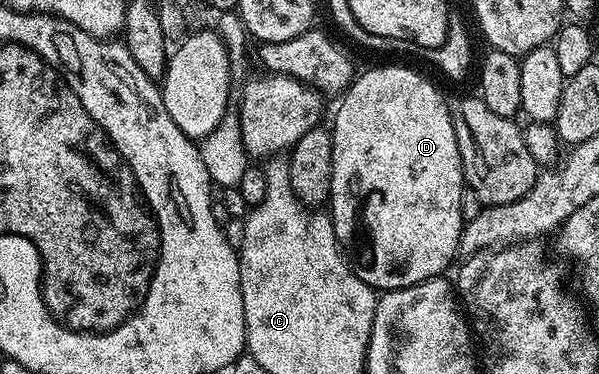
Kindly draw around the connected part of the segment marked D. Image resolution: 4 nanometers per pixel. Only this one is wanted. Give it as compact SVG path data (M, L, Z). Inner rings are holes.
M375 66L372 70L367 70L362 74L363 71L338 99L340 102L339 111L335 114L335 126L330 127L333 140L333 176L331 177L329 213L335 229L335 237L340 243L355 242L356 248L359 249L359 255L353 258L359 278L365 280L365 284L369 284L372 290L386 292L409 288L418 282L427 282L431 278L440 277L444 273L443 269L454 260L455 254L460 253L459 238L463 234L465 225L465 213L463 214L465 183L461 152L457 148L457 136L451 119L452 107L449 102L447 106L442 92L425 75L418 74L417 71L410 70L407 66Z

